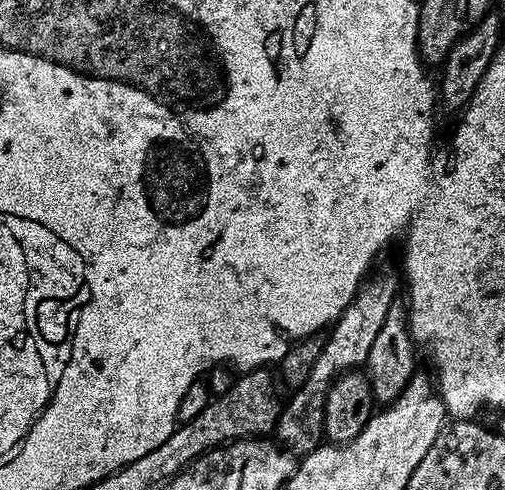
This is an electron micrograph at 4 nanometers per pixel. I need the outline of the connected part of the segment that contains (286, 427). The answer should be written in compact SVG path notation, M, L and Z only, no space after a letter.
M374 274L364 281L349 308L345 308L342 316L330 327L321 356L310 369L308 379L290 395L292 398L288 402L286 399L279 411L274 433L279 433L278 441L296 455L308 454L320 445L329 388L341 375L358 371L366 363L369 348L373 348L373 340L377 340L377 332L381 332L381 324L385 324L385 316L389 316L389 308L396 305L395 293L399 290L399 282L401 286L400 275Z

